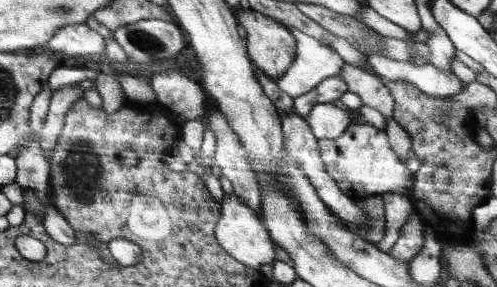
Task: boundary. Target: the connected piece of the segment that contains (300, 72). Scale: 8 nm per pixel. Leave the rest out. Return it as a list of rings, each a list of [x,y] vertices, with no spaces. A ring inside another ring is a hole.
[[[288,27],[296,39],[296,60],[288,72],[275,79],[293,99],[313,90],[321,81],[339,75],[345,62],[331,47],[300,30]]]

